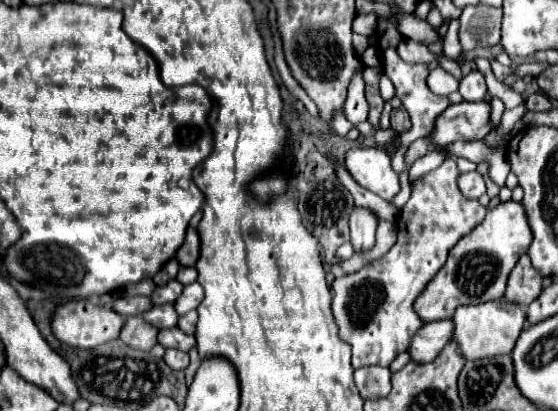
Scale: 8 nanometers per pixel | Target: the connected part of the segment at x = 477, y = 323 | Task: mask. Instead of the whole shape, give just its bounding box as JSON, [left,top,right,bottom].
[452,300,526,360]

